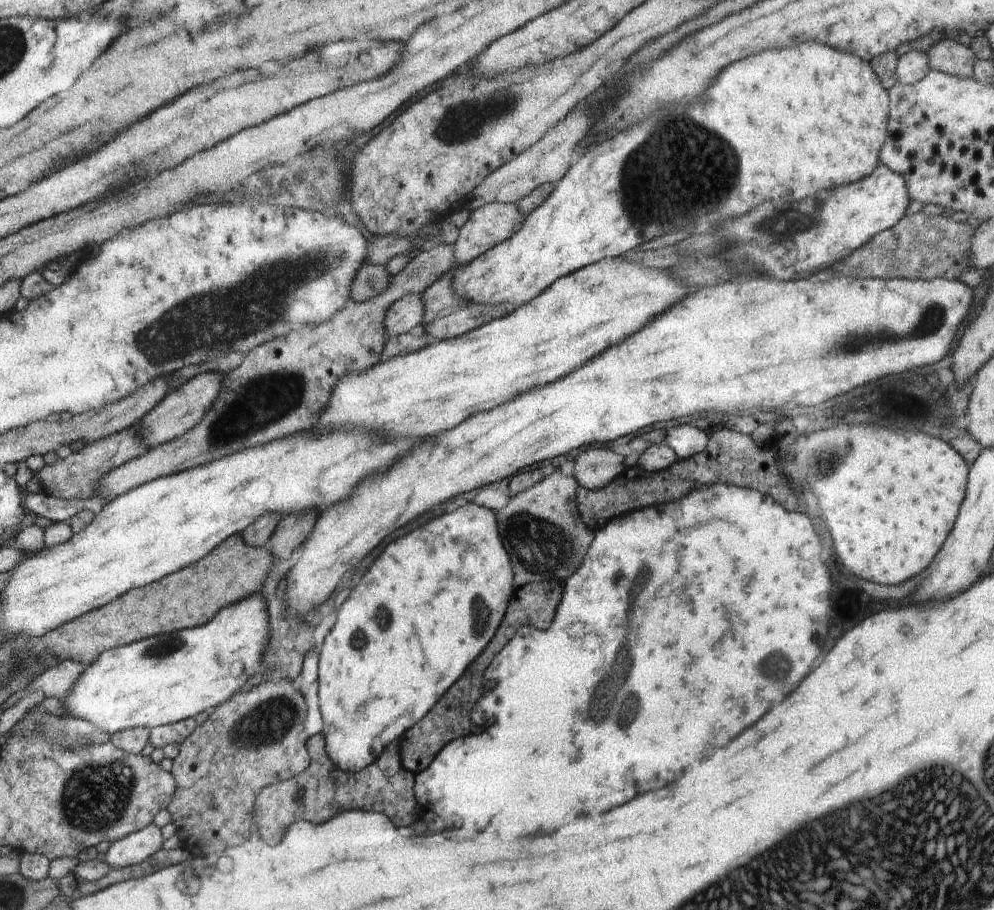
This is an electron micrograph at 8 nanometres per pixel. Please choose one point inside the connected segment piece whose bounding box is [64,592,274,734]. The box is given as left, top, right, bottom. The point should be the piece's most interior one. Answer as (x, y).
(159, 681)

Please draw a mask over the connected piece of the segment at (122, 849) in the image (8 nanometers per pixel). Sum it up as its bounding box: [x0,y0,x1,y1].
[106,825,162,868]

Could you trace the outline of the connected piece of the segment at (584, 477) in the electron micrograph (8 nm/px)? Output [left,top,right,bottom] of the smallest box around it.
[572,448,627,490]

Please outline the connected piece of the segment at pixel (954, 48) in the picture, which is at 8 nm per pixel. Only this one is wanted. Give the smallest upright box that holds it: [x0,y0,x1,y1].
[926,39,978,78]

